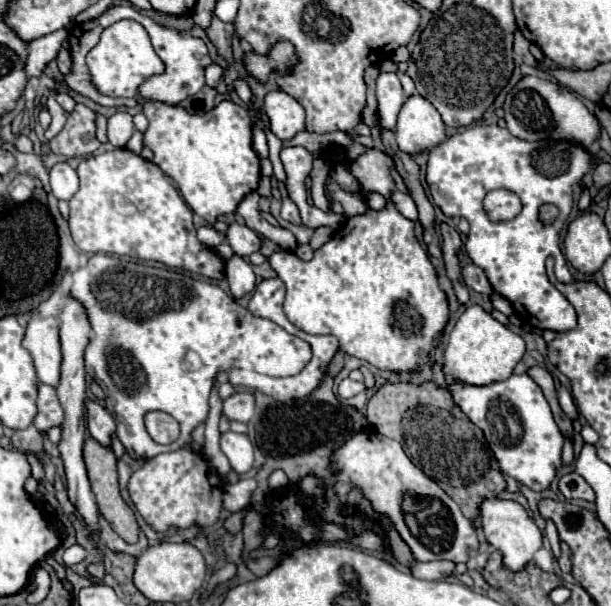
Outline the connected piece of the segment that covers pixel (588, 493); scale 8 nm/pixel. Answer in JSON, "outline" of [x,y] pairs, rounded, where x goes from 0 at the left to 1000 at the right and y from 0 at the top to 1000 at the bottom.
{"outline":[[[930,781],[917,790],[917,810],[926,823],[972,823],[972,810],[966,800],[943,781]]]}

